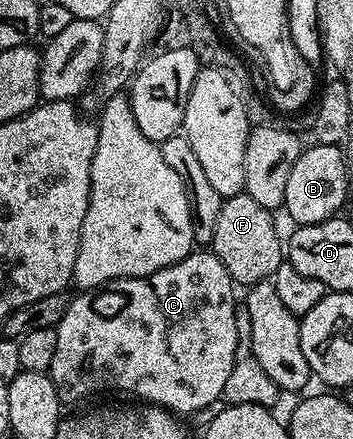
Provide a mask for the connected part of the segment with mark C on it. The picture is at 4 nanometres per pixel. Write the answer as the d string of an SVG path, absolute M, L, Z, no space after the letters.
M194 251L179 263L163 267L146 277L124 278L124 285L125 306L110 317L97 313L92 292L78 292L78 297L70 300L56 328L55 359L51 359L48 372L62 403L81 401L92 393L118 389L121 393L137 397L133 399L161 406L173 414L196 415L209 403L221 399L237 350L235 311L239 297L233 294L235 283L227 267L223 267L211 251Z

